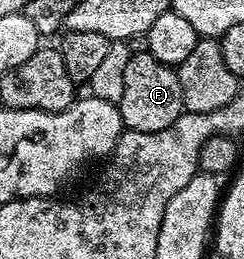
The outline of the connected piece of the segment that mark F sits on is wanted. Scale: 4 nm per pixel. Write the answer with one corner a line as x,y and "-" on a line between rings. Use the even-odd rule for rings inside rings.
146,52
132,53
125,68
125,88
121,91
121,100
117,104
121,112
124,127
133,132
161,132
161,128
169,128
173,120
177,120
185,112
181,100
181,80
178,69
161,64
152,54

